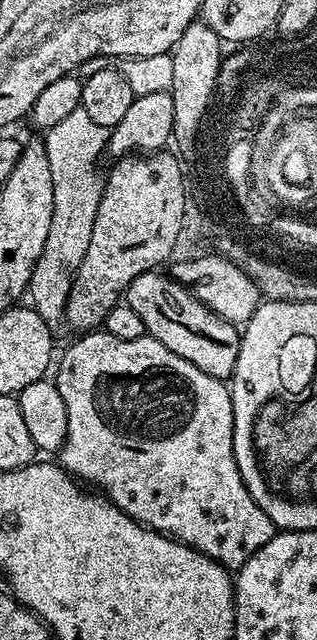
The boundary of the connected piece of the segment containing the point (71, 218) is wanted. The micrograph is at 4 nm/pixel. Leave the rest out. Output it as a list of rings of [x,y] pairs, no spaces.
[[[79,106],[48,130],[43,139],[52,177],[52,221],[45,250],[40,254],[40,260],[36,262],[36,268],[29,278],[27,293],[32,308],[51,328],[58,327],[58,324],[60,326],[65,319],[67,297],[74,275],[92,240],[92,229],[105,183],[101,177],[97,178],[91,165],[100,152],[103,153],[109,133],[109,129],[93,122],[86,110]]]

